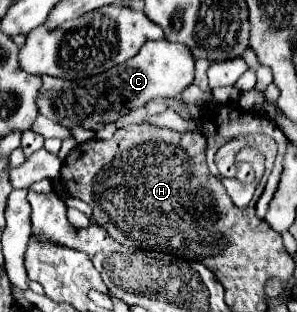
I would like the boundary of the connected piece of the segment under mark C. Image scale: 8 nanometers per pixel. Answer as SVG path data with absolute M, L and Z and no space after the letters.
M156 40L146 42L134 58L120 66L114 66L104 74L80 82L70 82L52 76L42 76L42 80L44 84L38 96L40 114L66 128L82 126L86 130L96 130L96 126L116 122L132 108L142 108L150 100L178 98L182 90L186 90L194 80L194 58L182 44Z

